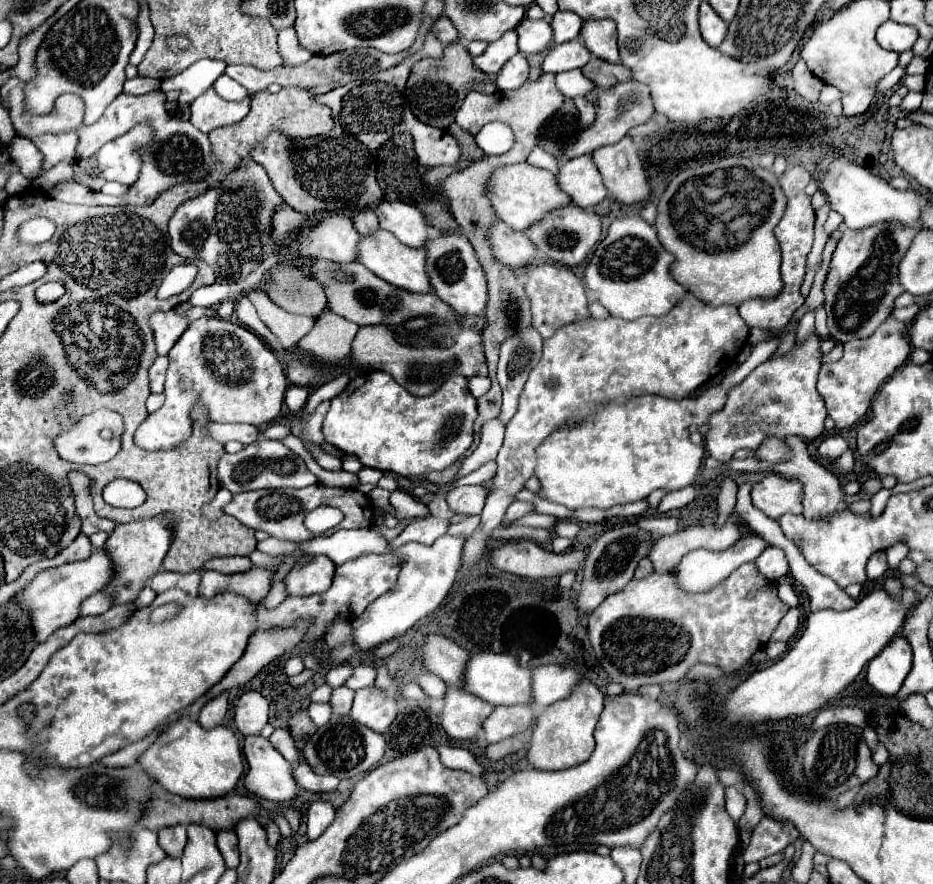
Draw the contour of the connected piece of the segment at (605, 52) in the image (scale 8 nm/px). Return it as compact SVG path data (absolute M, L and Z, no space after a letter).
M591 20L583 24L581 42L601 60L619 62L617 48L617 26L613 20Z

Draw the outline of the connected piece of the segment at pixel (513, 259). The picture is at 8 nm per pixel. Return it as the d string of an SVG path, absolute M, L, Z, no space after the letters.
M505 222L491 228L491 246L495 258L511 268L525 268L537 260L537 248L527 234L511 230Z

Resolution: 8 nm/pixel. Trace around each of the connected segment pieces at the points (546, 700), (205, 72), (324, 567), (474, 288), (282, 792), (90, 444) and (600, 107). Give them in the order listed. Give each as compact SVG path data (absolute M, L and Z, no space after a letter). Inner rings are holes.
M547 664L533 670L533 708L545 708L557 700L571 696L582 675L565 666Z
M199 60L185 72L161 80L161 90L179 90L179 104L191 104L199 94L203 94L227 68L221 60Z
M307 556L295 562L283 584L289 596L311 596L331 586L333 572L335 564L327 556Z
M461 232L439 234L437 238L429 240L425 250L427 272L435 294L461 316L479 316L487 306L487 280L467 236L463 236Z
M247 736L243 752L249 764L245 786L259 798L287 802L299 794L291 764L263 736Z
M95 410L93 414L83 416L71 430L63 432L61 436L57 436L57 452L61 458L69 460L69 462L77 462L77 464L103 464L107 460L111 460L119 448L121 448L121 434L125 430L123 418L115 412L115 410ZM101 430L111 430L113 436L111 438L101 438Z
M635 80L621 82L619 86L613 86L605 92L601 92L599 98L597 98L597 118L595 118L595 122L587 130L581 132L581 136L575 144L565 148L565 152L563 152L565 160L593 152L601 146L619 142L633 126L647 122L653 116L653 112L655 112L655 108L653 108L653 102L651 102L651 94L649 94L647 86L643 86L641 82L635 82Z

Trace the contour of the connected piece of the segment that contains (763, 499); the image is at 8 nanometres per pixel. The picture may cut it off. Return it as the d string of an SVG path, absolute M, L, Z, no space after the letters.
M777 474L765 476L751 490L753 504L763 510L769 518L779 518L783 514L803 514L803 484L787 482Z

